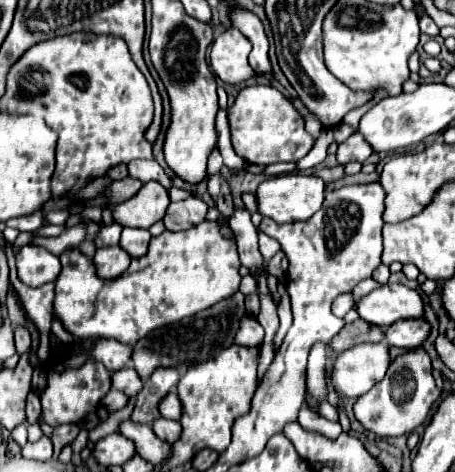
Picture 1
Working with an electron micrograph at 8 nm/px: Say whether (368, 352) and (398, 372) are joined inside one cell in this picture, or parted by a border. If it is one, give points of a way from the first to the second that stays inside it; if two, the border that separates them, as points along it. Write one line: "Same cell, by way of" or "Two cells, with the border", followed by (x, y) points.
Two cells, with the border (357, 398), (368, 393), (377, 383), (380, 383), (385, 378), (392, 360)

